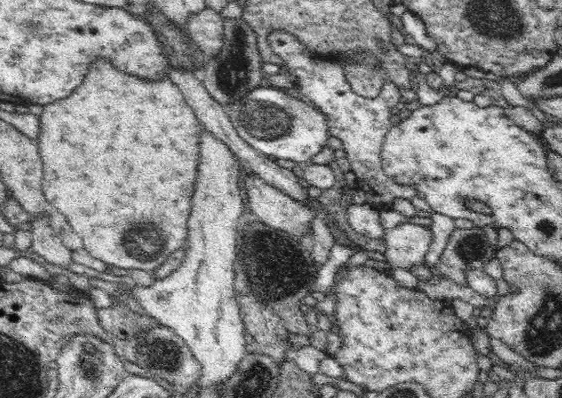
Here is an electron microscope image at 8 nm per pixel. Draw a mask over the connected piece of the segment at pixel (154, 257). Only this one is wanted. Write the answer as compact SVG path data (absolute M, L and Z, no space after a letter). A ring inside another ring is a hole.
M102 58L94 61L88 69L82 84L75 88L70 98L63 98L50 104L44 105L44 110L39 117L39 156L44 162L44 184L42 190L46 194L47 201L54 208L58 208L70 222L74 233L84 242L84 249L95 259L124 269L136 269L148 273L156 270L181 247L187 246L188 240L188 218L190 218L190 198L194 192L194 180L196 180L196 166L198 166L198 134L202 124L193 108L186 102L182 91L175 85L168 76L157 80L146 80L132 78L128 73L116 69L112 61Z

